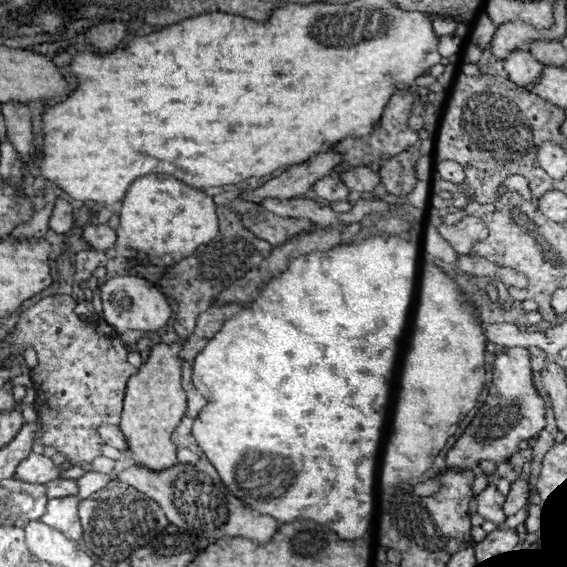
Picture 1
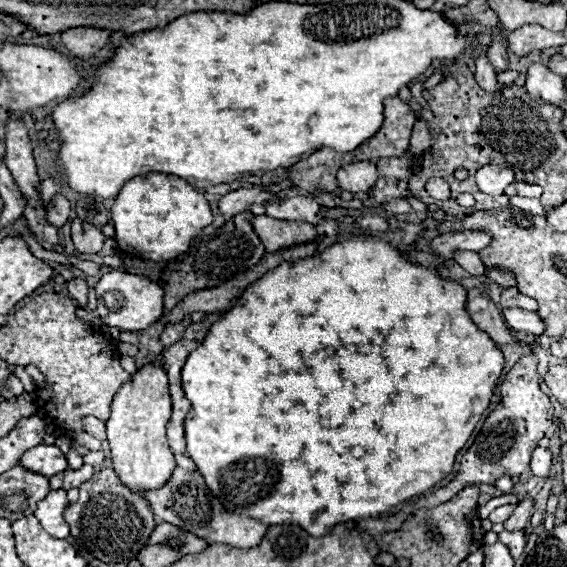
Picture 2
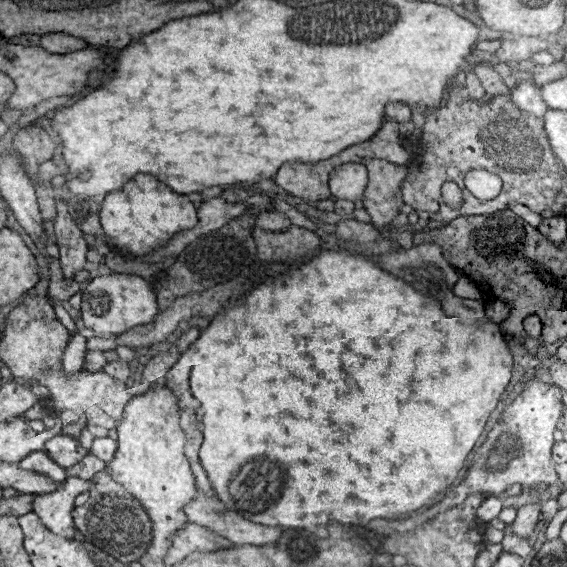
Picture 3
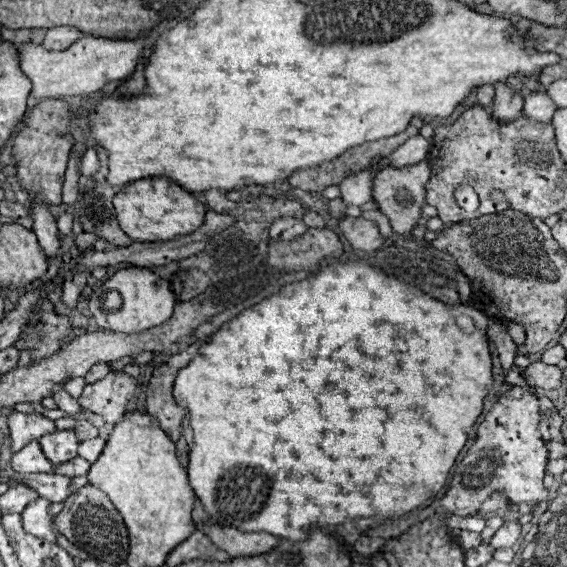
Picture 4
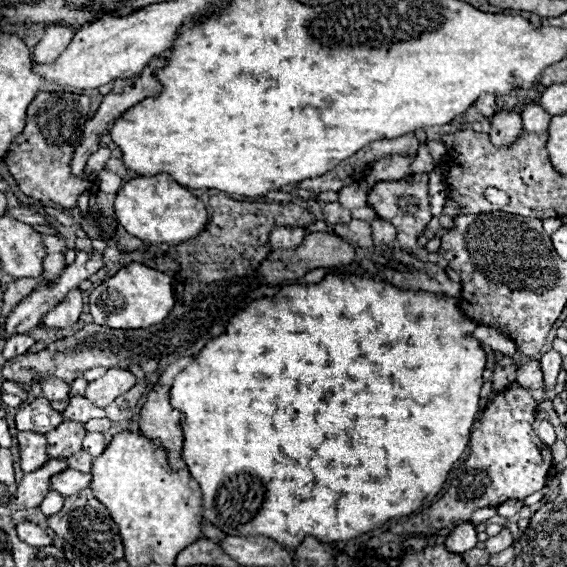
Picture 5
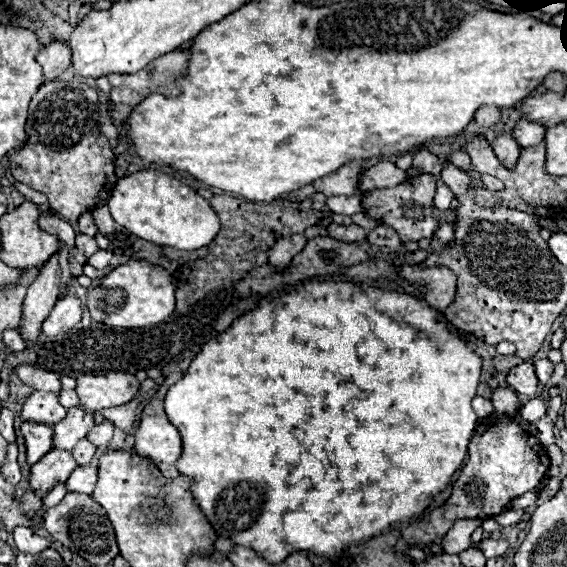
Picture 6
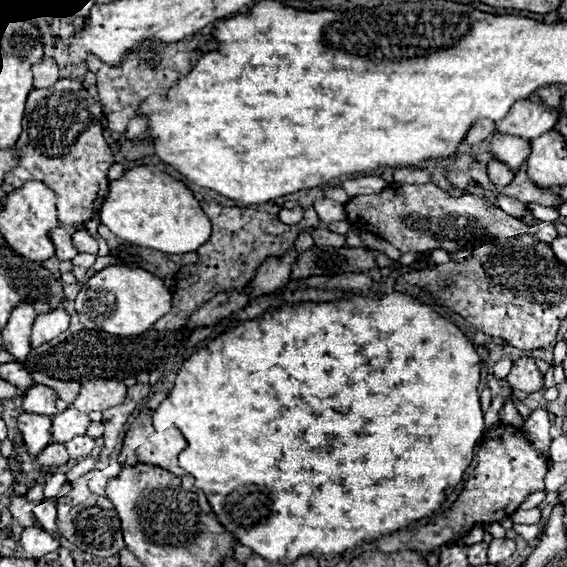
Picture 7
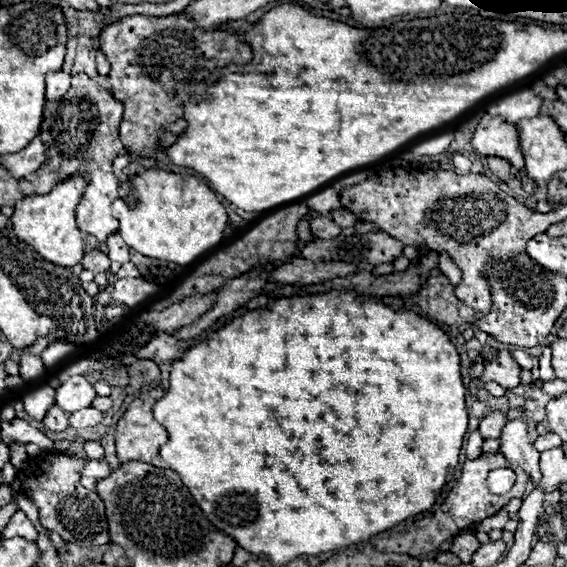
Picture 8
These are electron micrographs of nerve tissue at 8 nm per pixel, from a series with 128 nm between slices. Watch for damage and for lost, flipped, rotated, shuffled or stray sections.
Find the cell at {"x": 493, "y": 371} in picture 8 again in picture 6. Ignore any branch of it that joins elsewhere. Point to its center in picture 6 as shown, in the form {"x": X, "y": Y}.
{"x": 522, "y": 379}

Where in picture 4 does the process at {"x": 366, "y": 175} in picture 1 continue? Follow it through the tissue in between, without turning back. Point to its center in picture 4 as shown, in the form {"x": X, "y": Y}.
{"x": 357, "y": 190}

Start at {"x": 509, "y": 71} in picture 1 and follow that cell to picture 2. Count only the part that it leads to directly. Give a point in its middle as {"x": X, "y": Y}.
{"x": 541, "y": 83}

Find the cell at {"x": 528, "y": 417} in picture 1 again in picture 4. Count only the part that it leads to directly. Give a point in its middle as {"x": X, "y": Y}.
{"x": 510, "y": 455}

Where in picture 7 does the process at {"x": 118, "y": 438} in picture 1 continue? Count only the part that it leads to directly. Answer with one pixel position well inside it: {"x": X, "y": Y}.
{"x": 14, "y": 373}

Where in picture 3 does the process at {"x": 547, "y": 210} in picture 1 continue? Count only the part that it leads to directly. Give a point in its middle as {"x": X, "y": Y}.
{"x": 556, "y": 230}

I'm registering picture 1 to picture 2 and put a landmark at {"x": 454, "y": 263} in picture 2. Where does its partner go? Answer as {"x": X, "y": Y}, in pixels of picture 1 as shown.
{"x": 438, "y": 259}

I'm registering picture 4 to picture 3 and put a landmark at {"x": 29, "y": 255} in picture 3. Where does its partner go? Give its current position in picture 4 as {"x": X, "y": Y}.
{"x": 41, "y": 252}

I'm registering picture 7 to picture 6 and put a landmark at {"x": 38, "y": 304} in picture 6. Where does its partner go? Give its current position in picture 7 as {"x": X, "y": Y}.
{"x": 29, "y": 308}

